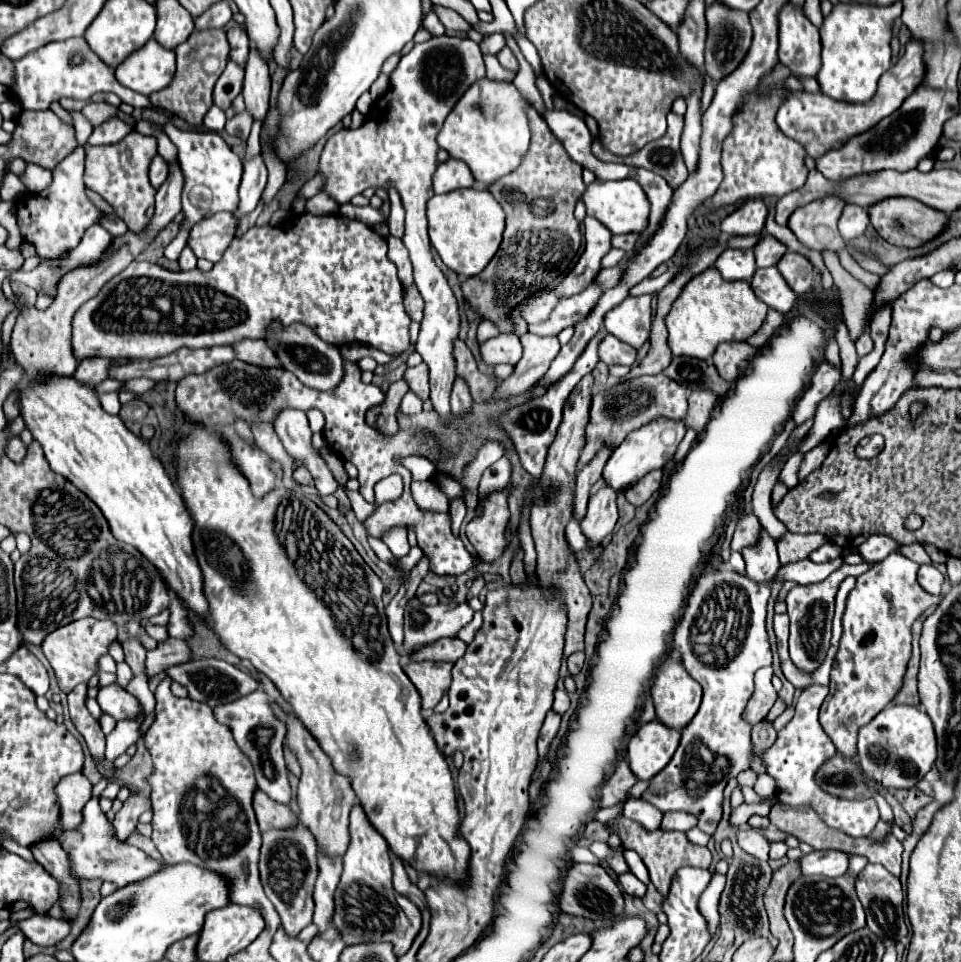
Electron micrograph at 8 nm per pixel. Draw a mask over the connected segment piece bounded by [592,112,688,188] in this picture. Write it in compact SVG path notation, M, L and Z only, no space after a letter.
M670 112L668 114L668 132L660 140L646 144L636 154L624 156L624 158L614 156L600 146L598 138L592 144L592 154L596 154L596 158L604 160L604 162L624 162L628 166L642 166L642 168L652 170L652 172L660 174L662 178L666 178L672 188L678 188L688 178L688 170L686 170L684 158L680 154L682 128L684 128L684 118Z

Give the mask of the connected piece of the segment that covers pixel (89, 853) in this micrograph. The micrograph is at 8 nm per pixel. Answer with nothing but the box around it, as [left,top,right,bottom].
[60,798,162,888]

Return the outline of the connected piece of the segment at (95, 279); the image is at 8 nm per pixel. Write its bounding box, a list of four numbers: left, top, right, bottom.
[12,162,184,380]

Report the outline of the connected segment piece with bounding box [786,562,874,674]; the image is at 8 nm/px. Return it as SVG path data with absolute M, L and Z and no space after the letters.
M844 564L840 570L830 574L826 580L818 584L808 584L808 586L794 586L788 596L788 618L790 618L790 658L796 664L798 670L804 670L806 674L812 674L816 666L826 658L828 646L830 646L830 628L832 628L832 616L834 616L834 594L838 592L840 582L846 576L860 576L874 564Z

